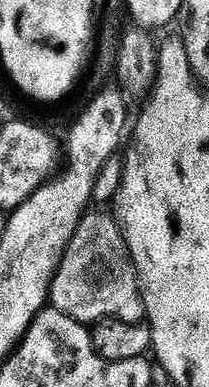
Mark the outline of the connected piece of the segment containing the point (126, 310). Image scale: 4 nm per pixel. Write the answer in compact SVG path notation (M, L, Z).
M87 212L76 227L72 239L58 268L54 270L54 279L50 282L49 304L58 313L68 315L71 322L90 327L100 321L116 320L124 323L142 323L147 320L146 304L142 301L142 287L138 284L138 272L134 270L134 261L126 252L126 243L122 240L122 232L113 212Z

